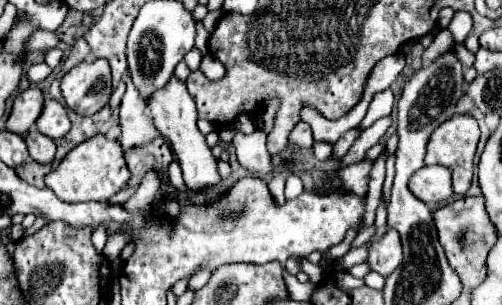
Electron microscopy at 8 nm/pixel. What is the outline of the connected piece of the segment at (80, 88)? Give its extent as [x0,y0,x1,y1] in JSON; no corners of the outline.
[61,60,111,116]

